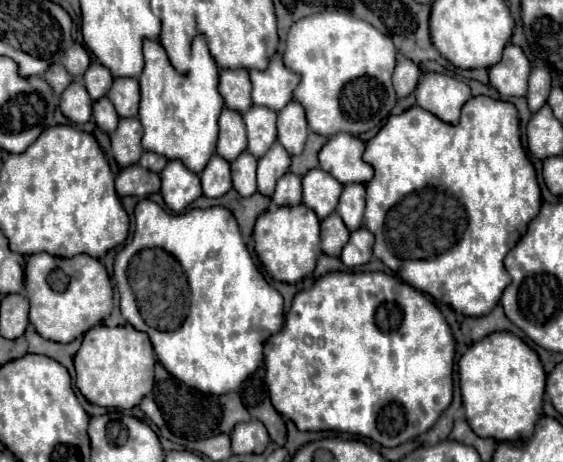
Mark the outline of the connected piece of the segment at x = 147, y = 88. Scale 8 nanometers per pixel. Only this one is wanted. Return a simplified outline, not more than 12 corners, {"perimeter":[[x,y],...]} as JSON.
{"perimeter":[[144,39],[142,147],[200,173],[216,151],[220,69]]}

